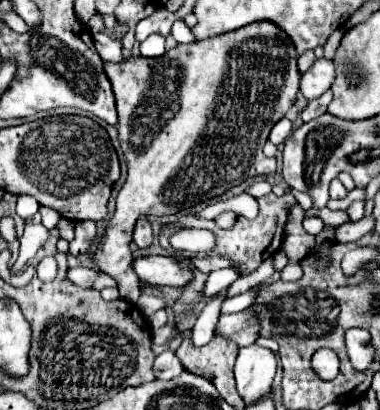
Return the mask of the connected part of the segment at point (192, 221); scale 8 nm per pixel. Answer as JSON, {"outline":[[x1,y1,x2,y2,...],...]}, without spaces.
{"outline":[[267,194,267,196,259,198,259,216,257,216,255,220,245,220,243,216,239,216,237,222,235,222,235,226,233,226,231,230,219,230,219,228,215,226,213,220,204,221,192,214,182,216,170,223,168,227,172,229,177,226,184,226,187,228,211,230,211,232,215,234,215,238,217,238,217,244,215,244,213,254,229,256,231,260,237,262,235,270,237,270,241,276,247,276,249,272,253,272,253,270,261,264,261,260,263,260,263,252,269,248,269,244,271,244,271,240,273,240,273,236,275,236,275,232,277,232,277,224,281,224,281,232,279,232,279,236,283,236,283,226,285,226,289,208,291,208,295,202,297,202,297,200,295,200,291,194,285,194,285,196,281,196,281,198,277,198,275,194]]}

